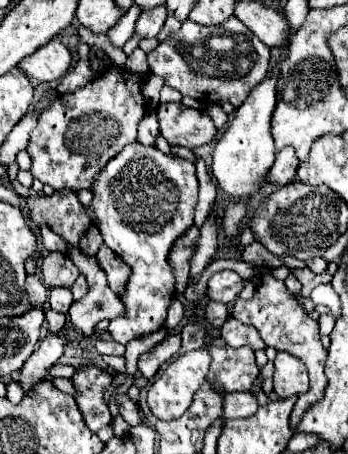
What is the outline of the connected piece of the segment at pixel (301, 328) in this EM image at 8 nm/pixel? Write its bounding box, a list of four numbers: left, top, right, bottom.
[231,276,327,434]

